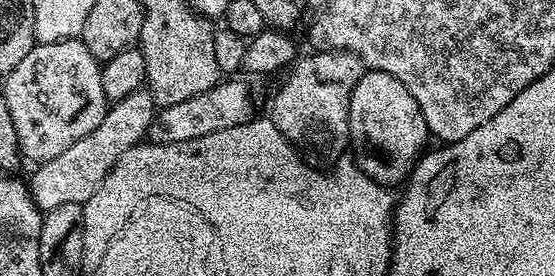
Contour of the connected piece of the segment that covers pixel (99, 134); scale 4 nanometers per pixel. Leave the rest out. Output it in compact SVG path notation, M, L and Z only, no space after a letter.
M147 89L130 93L123 101L112 104L105 112L103 121L87 133L87 137L79 137L75 145L63 149L59 157L51 157L51 161L40 164L28 180L29 192L33 195L35 205L42 213L51 209L59 209L59 205L85 204L103 185L103 181L113 172L113 167L136 143L142 142L148 136L149 127L155 116L153 95Z

